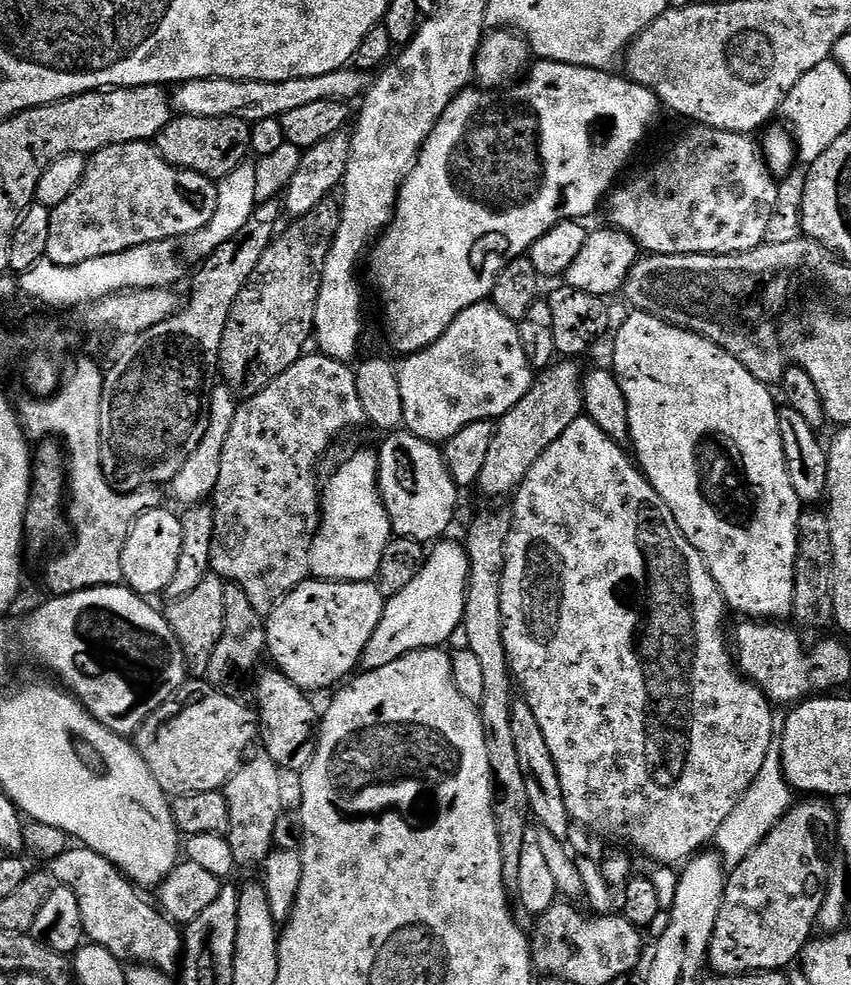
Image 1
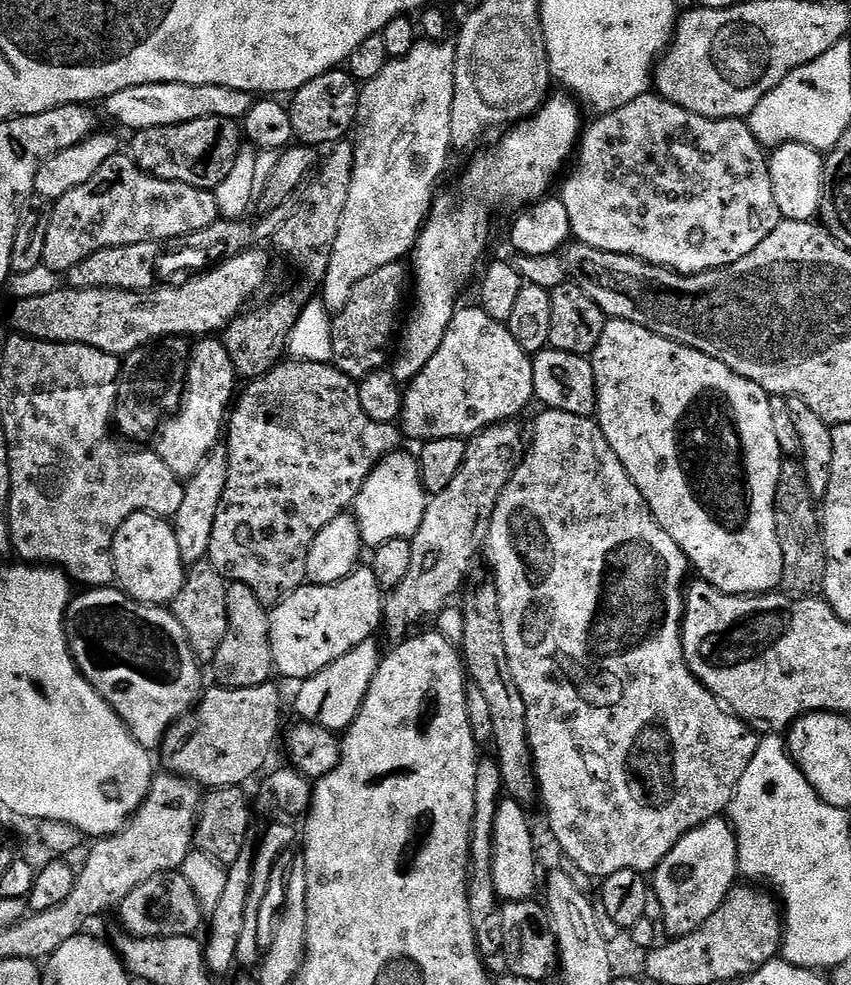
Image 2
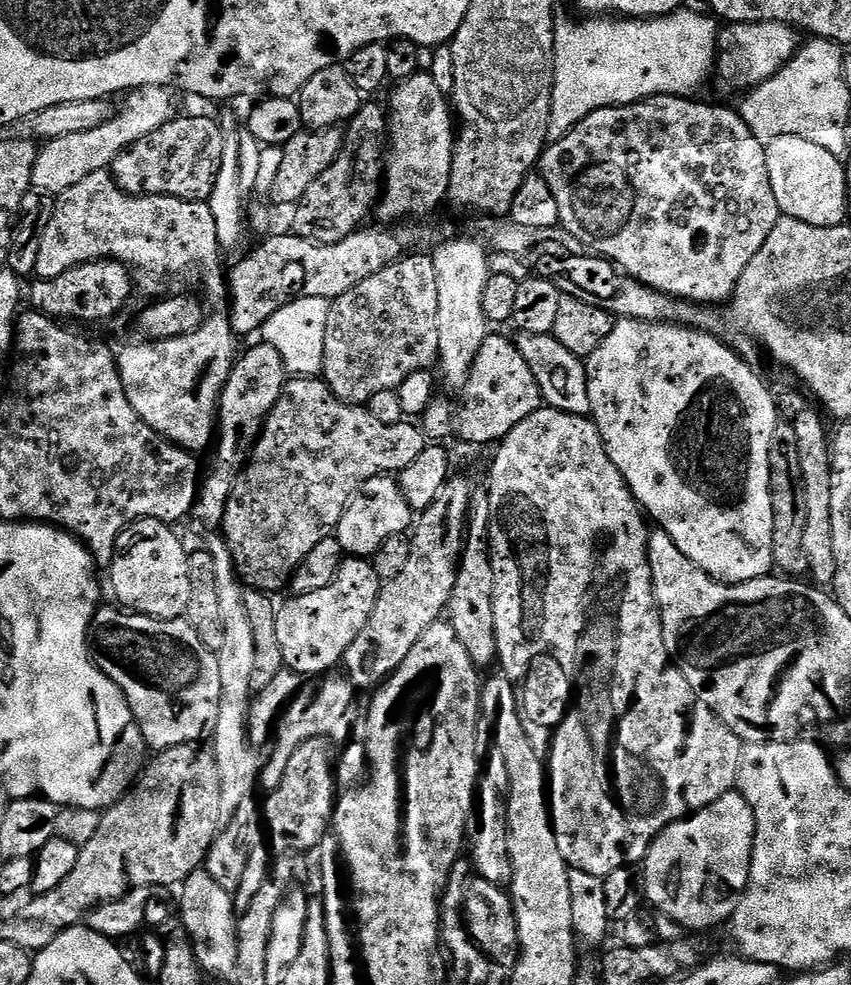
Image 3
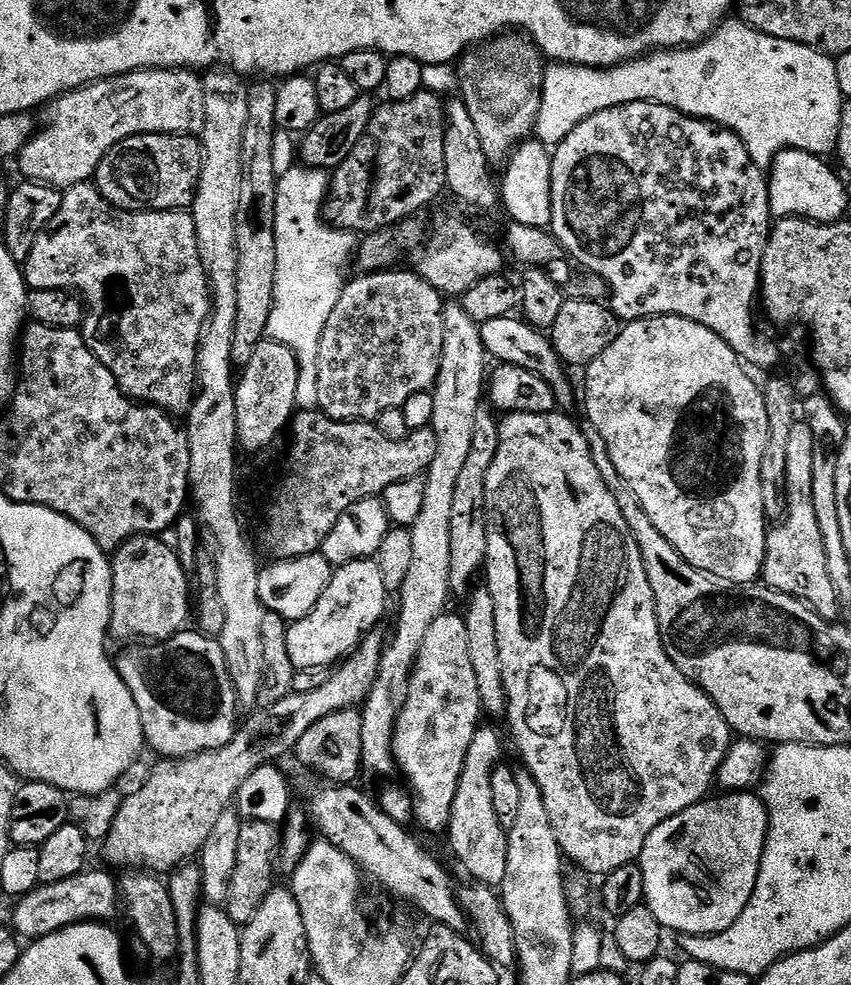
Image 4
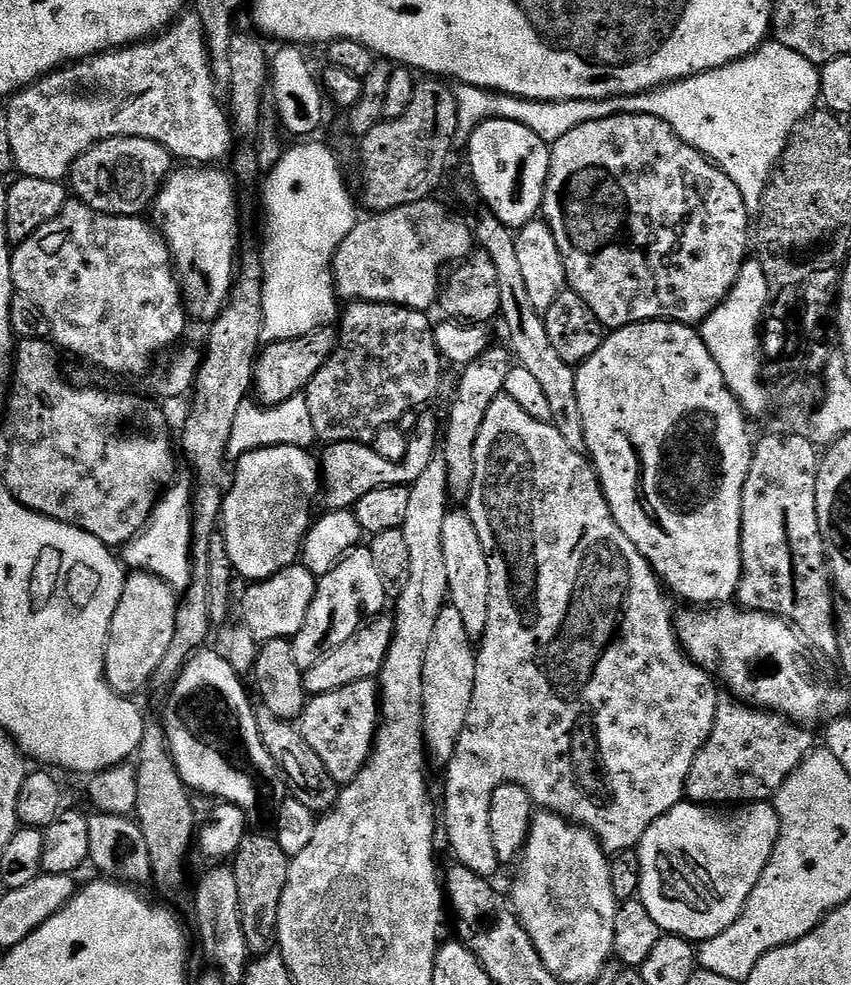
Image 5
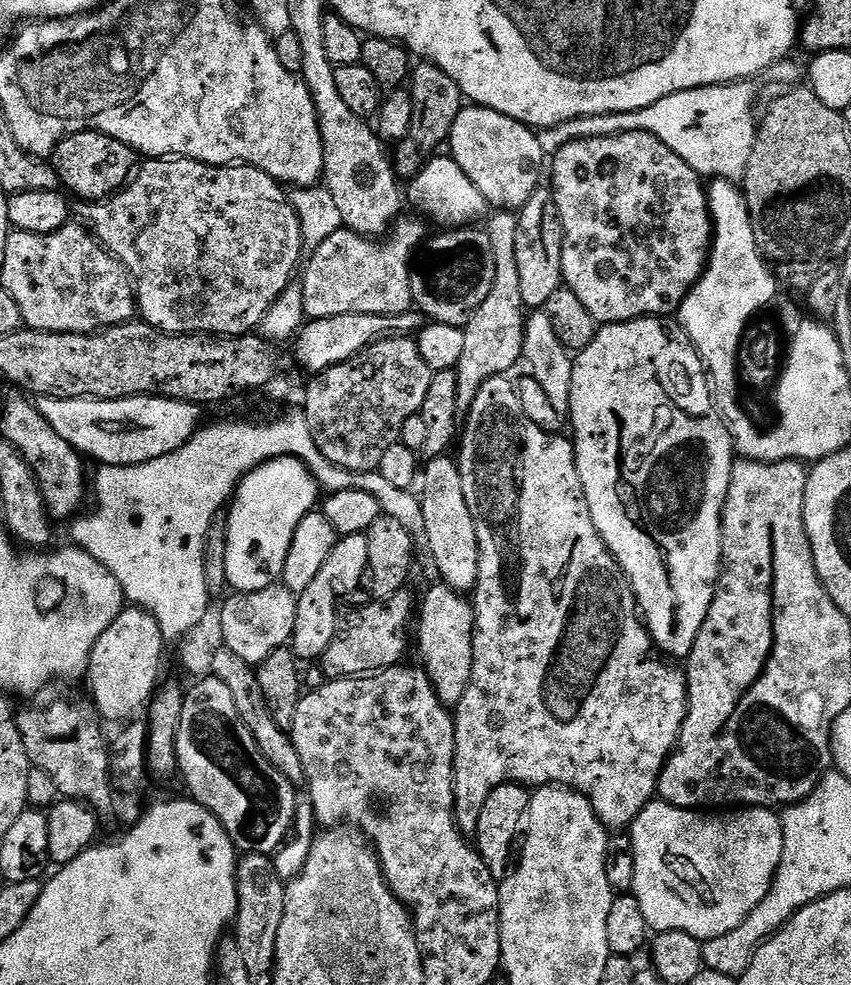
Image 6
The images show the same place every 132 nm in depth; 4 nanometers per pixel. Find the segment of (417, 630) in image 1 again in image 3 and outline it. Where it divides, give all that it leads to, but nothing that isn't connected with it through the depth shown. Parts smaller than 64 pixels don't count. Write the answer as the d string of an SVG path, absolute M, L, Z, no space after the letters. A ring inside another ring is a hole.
M328 674L305 683L292 703L284 709L274 729L274 739L267 749L268 760L266 756L260 765L259 787L271 790L280 785L282 774L286 774L286 765L290 762L290 754L294 754L294 750L298 750L302 742L323 739L337 742L336 740L346 739L356 724L356 696L357 689L347 679L340 677L339 680L336 674Z

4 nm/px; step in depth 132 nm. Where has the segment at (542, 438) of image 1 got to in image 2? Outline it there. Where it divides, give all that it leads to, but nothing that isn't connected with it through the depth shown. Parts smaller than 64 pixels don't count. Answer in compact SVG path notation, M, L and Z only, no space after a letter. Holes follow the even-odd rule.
M505 422L477 432L467 446L468 453L454 482L442 494L429 499L422 526L411 537L412 558L406 578L385 595L382 624L395 638L407 637L415 624L438 615L448 599L465 587L464 575L471 570L472 559L479 552L481 555L494 506L526 451L526 440L520 437L516 422Z

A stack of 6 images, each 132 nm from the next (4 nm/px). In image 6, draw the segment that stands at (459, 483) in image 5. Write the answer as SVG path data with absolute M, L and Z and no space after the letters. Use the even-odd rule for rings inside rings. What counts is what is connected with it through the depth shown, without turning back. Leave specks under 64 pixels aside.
M496 210L491 213L487 224L490 246L494 246L494 286L490 286L486 302L478 306L478 310L463 327L462 358L455 366L458 378L458 406L462 410L474 406L478 390L482 390L482 386L486 386L490 378L511 373L511 368L516 363L519 365L524 355L526 309L522 302L522 281L518 278L516 253L520 221L515 211Z

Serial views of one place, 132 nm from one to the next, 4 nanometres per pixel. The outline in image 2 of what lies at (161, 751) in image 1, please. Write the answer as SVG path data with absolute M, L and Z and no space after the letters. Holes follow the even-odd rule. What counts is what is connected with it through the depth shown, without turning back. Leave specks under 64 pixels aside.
M269 682L253 688L209 687L198 705L200 724L185 718L173 724L164 736L165 769L173 776L204 783L208 790L243 785L243 780L250 779L267 762L280 732L280 692L274 685Z

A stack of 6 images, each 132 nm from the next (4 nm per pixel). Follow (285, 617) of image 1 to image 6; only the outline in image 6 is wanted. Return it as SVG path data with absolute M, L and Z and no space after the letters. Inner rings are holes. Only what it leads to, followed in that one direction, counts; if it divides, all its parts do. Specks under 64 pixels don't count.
M367 535L339 537L326 566L322 566L322 570L318 572L318 578L314 578L314 582L310 582L310 586L304 592L299 593L296 602L296 621L290 641L290 647L296 653L297 660L301 662L319 661L326 646L330 646L338 630L336 603L339 602L340 596L354 591L359 586L360 579L365 579L368 570L367 541Z

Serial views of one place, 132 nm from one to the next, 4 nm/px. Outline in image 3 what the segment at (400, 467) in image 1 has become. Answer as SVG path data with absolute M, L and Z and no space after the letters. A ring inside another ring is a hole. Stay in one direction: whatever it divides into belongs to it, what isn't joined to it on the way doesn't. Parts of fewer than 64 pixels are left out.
M395 475L370 478L352 496L351 502L338 522L334 538L340 544L341 553L352 558L372 558L388 538L405 534L413 527L412 507L400 489L399 479Z

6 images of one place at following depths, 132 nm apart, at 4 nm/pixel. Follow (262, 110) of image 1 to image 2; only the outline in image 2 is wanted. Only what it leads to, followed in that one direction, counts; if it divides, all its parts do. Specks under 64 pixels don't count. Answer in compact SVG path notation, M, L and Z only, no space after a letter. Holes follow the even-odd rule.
M143 84L142 86L130 86L126 90L118 90L118 94L110 94L102 102L104 112L112 120L117 120L124 128L129 128L129 133L135 134L142 130L150 130L158 126L178 126L186 122L198 122L198 118L230 118L231 120L240 122L243 121L244 115L252 109L254 103L253 93L243 92L242 90L230 90L224 86L190 86L189 84Z

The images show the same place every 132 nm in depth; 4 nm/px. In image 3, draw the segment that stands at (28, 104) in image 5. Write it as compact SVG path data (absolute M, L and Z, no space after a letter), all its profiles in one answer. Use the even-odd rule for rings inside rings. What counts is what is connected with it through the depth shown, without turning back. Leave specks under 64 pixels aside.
M171 87L137 88L127 93L124 105L119 105L112 119L102 122L95 130L86 134L66 134L66 138L54 138L47 141L37 151L32 175L32 188L41 194L53 198L61 196L70 186L78 186L82 178L90 178L90 174L111 169L112 164L138 138L146 138L146 134L154 134L158 126L166 126L166 122L175 120L177 93Z

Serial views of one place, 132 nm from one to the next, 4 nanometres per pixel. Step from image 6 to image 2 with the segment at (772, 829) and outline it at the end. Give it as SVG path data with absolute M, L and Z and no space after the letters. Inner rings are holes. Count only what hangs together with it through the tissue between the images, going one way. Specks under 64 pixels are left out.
M709 820L685 834L655 869L654 896L660 899L660 912L676 934L687 934L709 920L737 883L736 833L731 823L722 821Z

